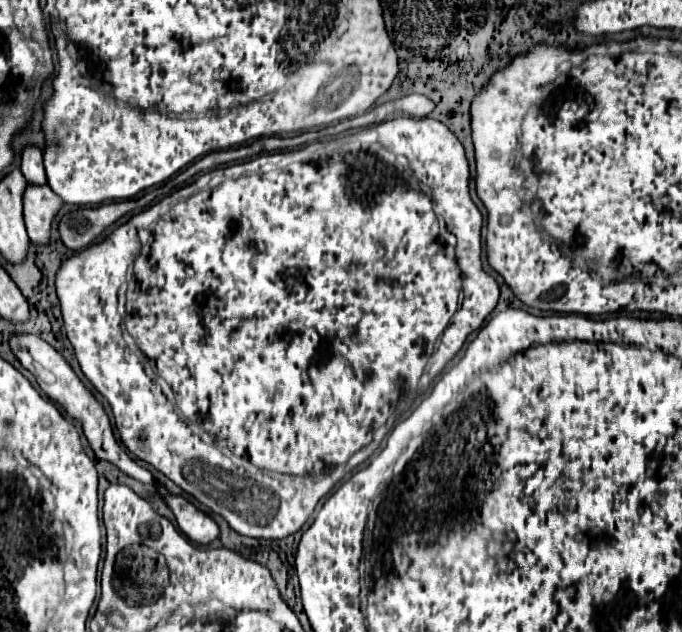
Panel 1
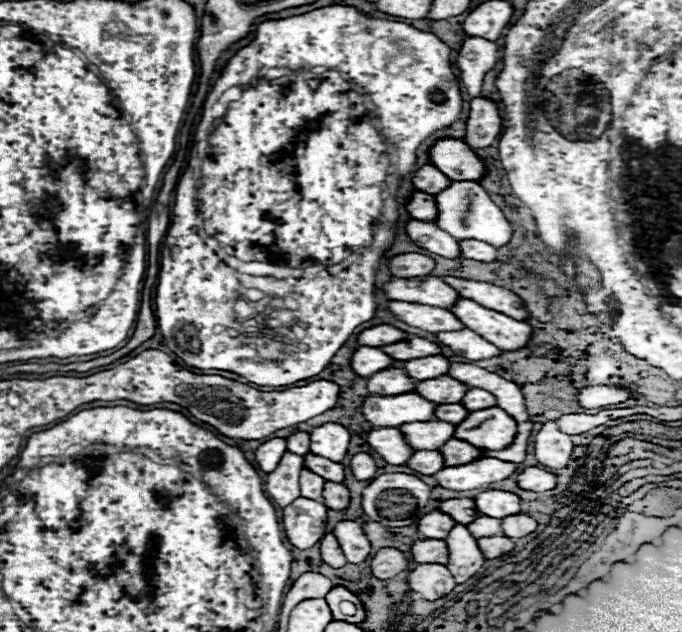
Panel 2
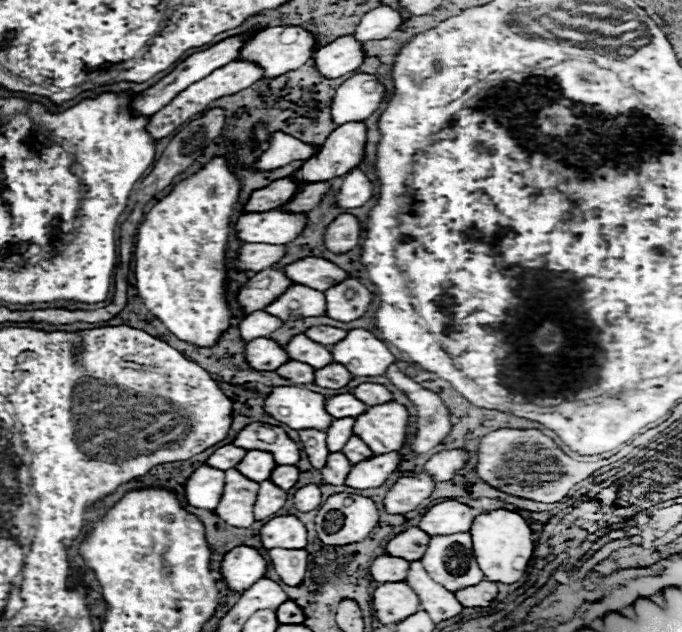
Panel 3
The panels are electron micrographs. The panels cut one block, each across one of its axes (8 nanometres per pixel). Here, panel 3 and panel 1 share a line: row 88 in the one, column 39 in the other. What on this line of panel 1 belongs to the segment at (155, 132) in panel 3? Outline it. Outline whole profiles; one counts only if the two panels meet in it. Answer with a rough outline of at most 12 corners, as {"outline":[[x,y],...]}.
{"outline":[[26,186],[24,224],[36,244],[50,238],[62,198],[50,186]]}

